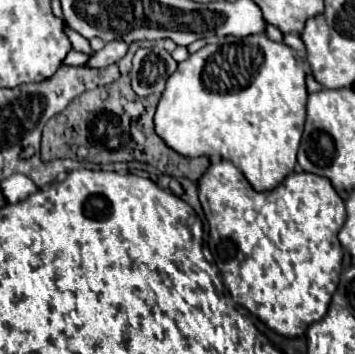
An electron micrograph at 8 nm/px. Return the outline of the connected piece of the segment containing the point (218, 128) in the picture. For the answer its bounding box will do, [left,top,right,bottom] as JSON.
[154,35,308,191]

